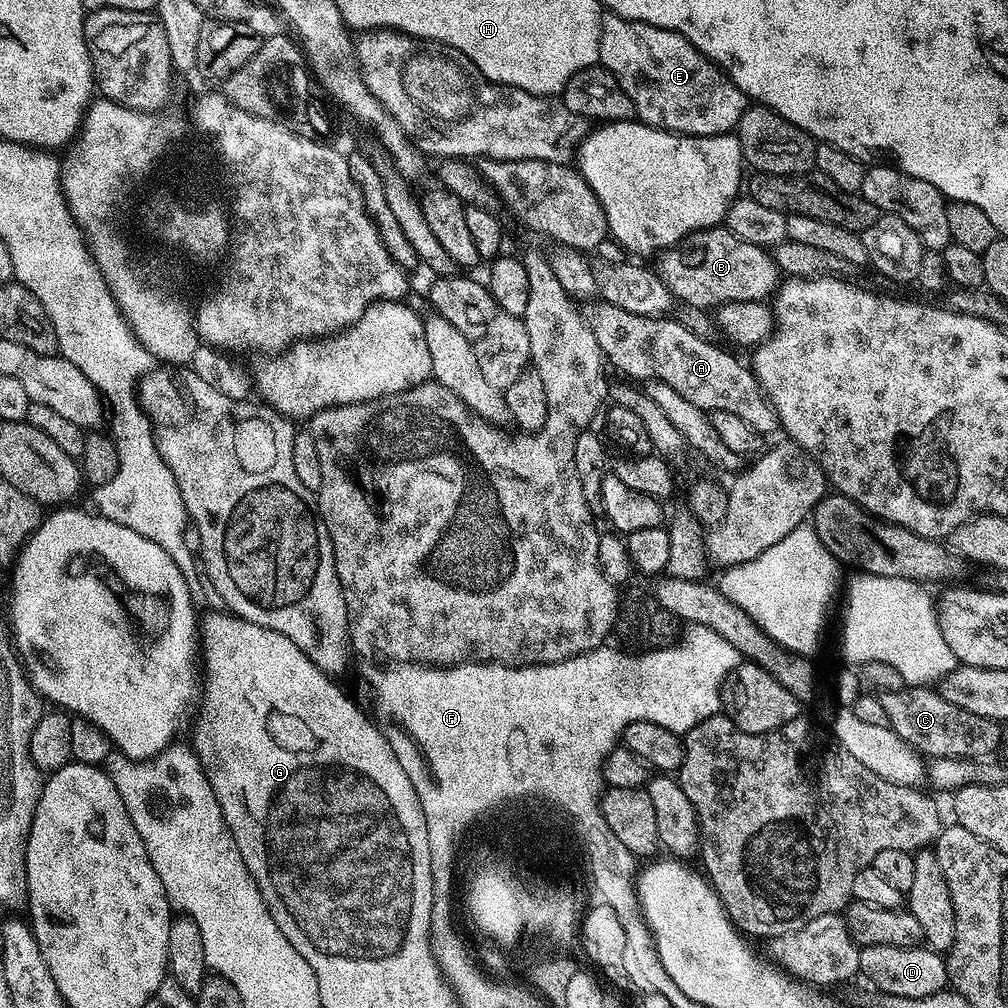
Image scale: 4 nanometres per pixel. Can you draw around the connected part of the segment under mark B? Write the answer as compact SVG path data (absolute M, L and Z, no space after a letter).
M727 226L692 232L679 244L659 253L659 260L660 277L673 297L681 305L709 310L730 302L767 301L782 280L782 273L769 249L754 246L754 242L742 242L742 238L734 235Z

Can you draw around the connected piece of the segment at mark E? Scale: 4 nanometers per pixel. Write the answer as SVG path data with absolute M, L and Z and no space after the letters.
M611 14L601 15L599 63L607 72L614 74L614 78L618 78L618 86L622 86L622 90L626 90L626 94L630 94L630 102L634 102L636 116L652 128L666 128L670 132L682 132L685 136L722 136L731 133L735 129L737 122L742 118L742 114L750 106L748 97L745 96L742 90L738 90L738 86L734 86L734 82L717 64L713 64L711 60L707 60L686 37L673 32L670 28L659 28L641 20L627 20L621 16Z

